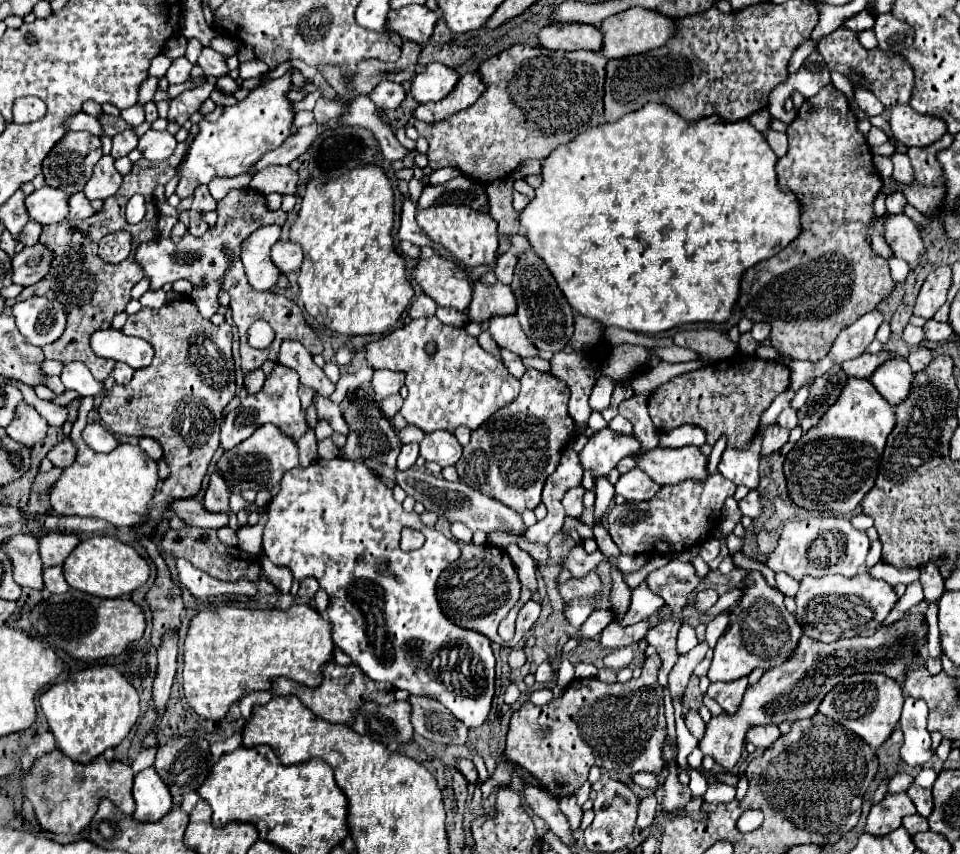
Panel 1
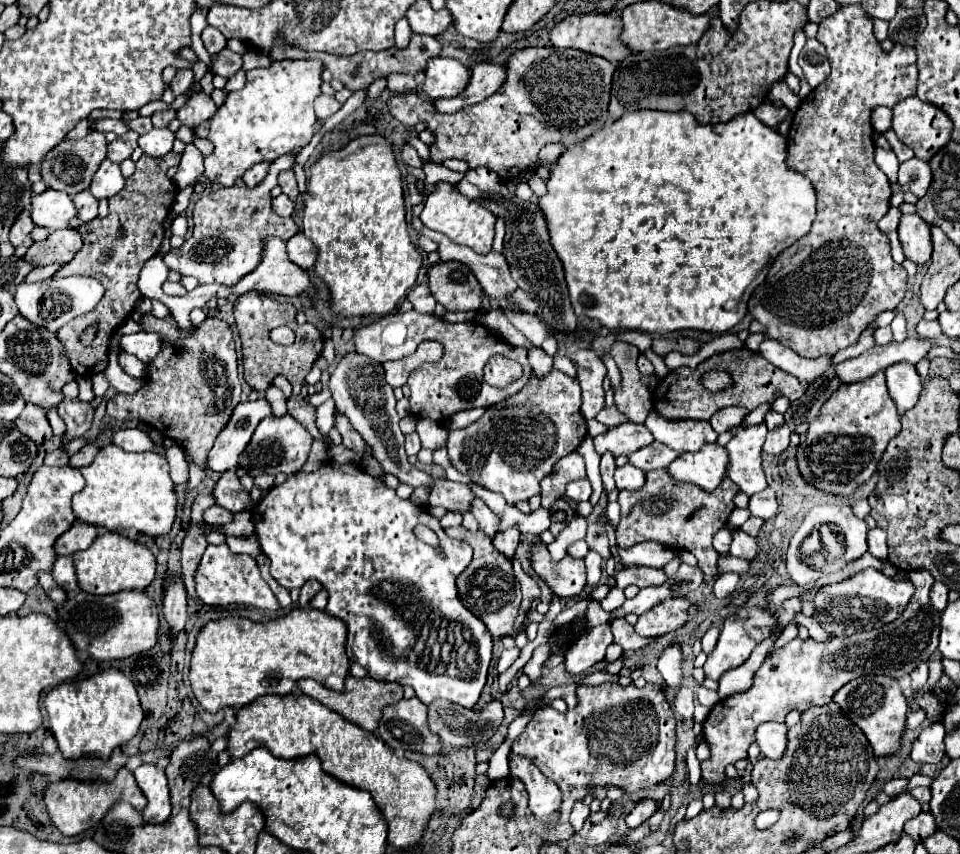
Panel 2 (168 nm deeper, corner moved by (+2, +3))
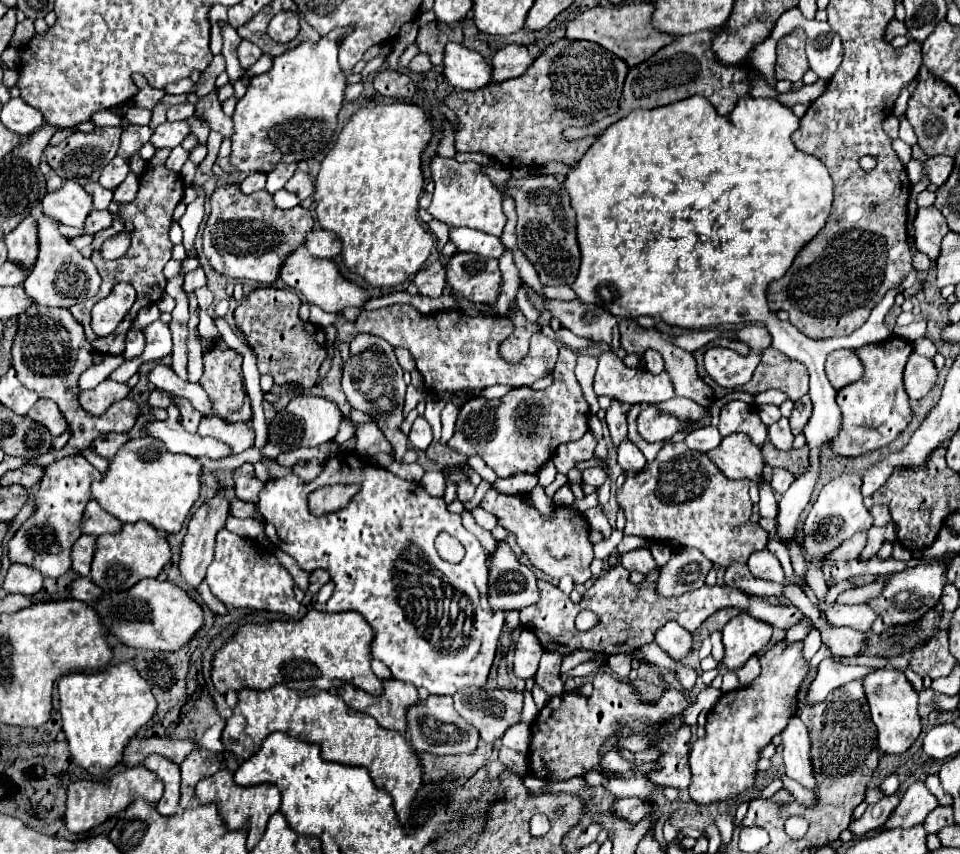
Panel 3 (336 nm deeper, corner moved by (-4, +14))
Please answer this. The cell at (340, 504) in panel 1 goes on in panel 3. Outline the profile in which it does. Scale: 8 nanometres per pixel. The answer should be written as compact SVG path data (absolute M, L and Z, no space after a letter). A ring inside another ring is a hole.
M340 452L326 460L324 470L312 482L302 482L296 474L288 474L280 480L268 480L262 490L262 502L258 502L264 518L264 532L268 540L282 552L290 554L302 570L311 573L322 568L330 574L336 590L328 600L330 612L356 610L374 630L372 658L382 660L396 680L424 686L430 694L454 694L460 688L482 688L486 684L498 636L504 624L504 612L494 612L486 600L486 550L482 544L462 526L460 514L452 514L444 498L430 496L418 482L408 482L396 474L366 464L356 452ZM328 484L360 484L360 492L348 502L346 508L336 512L314 516L308 510L308 494L312 488ZM440 530L446 530L462 542L466 556L458 564L442 560L434 548L434 538ZM438 594L450 606L450 614L438 614Z

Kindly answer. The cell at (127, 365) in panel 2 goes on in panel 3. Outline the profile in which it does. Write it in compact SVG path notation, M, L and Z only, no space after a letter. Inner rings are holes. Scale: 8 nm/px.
M142 330L128 332L124 358L126 358L126 360L132 360L132 358L138 358L142 352L144 352L144 336L142 336Z

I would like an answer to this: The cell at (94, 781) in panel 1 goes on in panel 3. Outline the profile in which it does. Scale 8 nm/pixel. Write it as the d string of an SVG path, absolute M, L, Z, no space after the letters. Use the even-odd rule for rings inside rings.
M142 764L134 766L134 768L128 768L128 770L119 772L110 779L103 781L76 780L76 782L68 784L68 790L66 790L66 794L68 794L66 814L64 814L66 828L70 832L76 832L76 834L92 830L94 826L102 824L106 818L124 810L136 798L144 798L150 804L156 804L162 798L162 792L164 792L162 780L154 772L144 768Z

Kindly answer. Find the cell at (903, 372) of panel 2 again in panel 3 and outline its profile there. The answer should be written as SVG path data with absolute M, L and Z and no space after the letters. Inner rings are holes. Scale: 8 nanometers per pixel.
M912 352L904 368L904 388L910 400L922 400L934 386L936 374L938 370L934 368L930 358L924 358Z

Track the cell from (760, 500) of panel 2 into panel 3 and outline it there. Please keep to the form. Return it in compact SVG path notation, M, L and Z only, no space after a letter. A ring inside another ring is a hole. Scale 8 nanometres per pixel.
M774 468L772 480L770 480L770 486L772 486L774 492L784 494L784 492L790 488L792 482L794 482L794 476L792 476L788 470L784 470L784 468Z

